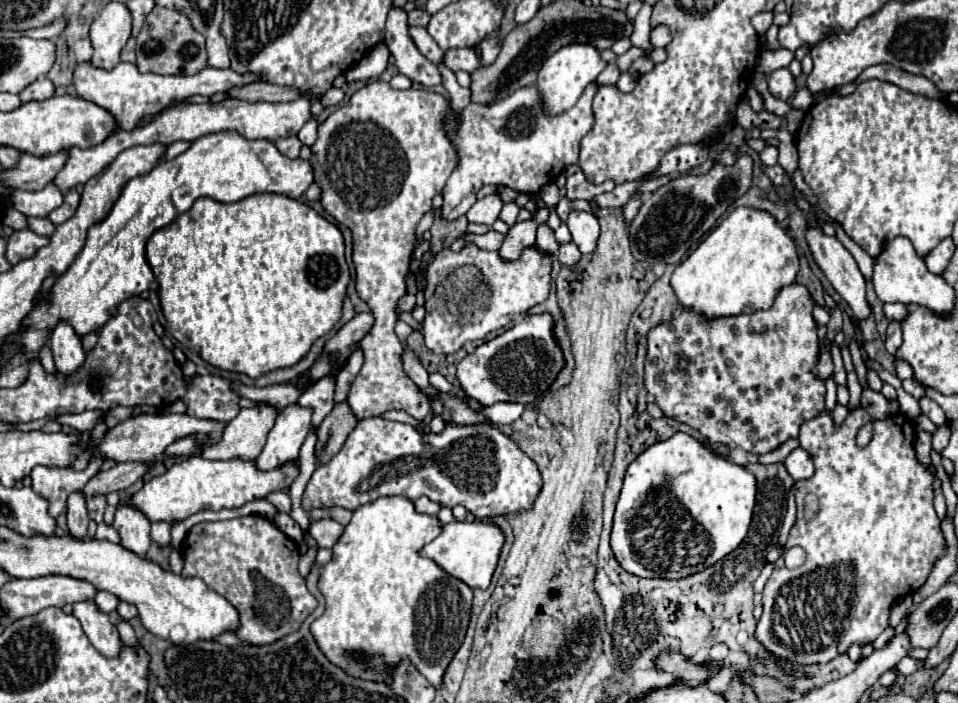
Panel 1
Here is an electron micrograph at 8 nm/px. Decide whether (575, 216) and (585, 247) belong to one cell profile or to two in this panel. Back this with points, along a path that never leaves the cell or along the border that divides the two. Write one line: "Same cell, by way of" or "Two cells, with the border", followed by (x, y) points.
Same cell, by way of (576, 223)

